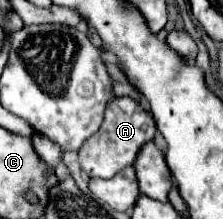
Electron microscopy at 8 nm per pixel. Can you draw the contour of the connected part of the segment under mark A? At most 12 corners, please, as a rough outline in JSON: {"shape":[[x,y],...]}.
{"shape":[[111,98],[101,128],[79,150],[91,178],[113,178],[153,142],[153,116]]}

